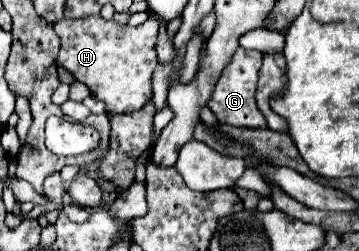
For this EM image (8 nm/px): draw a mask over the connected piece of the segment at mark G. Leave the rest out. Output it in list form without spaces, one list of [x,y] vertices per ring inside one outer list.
[[[237,48],[235,54],[231,56],[229,64],[223,68],[215,90],[211,94],[211,100],[207,102],[207,106],[215,112],[215,118],[221,124],[231,124],[231,126],[245,126],[245,128],[263,128],[267,126],[265,116],[259,112],[257,104],[255,104],[255,84],[257,84],[257,74],[261,68],[261,60],[263,54],[257,50],[245,50],[245,48]]]

